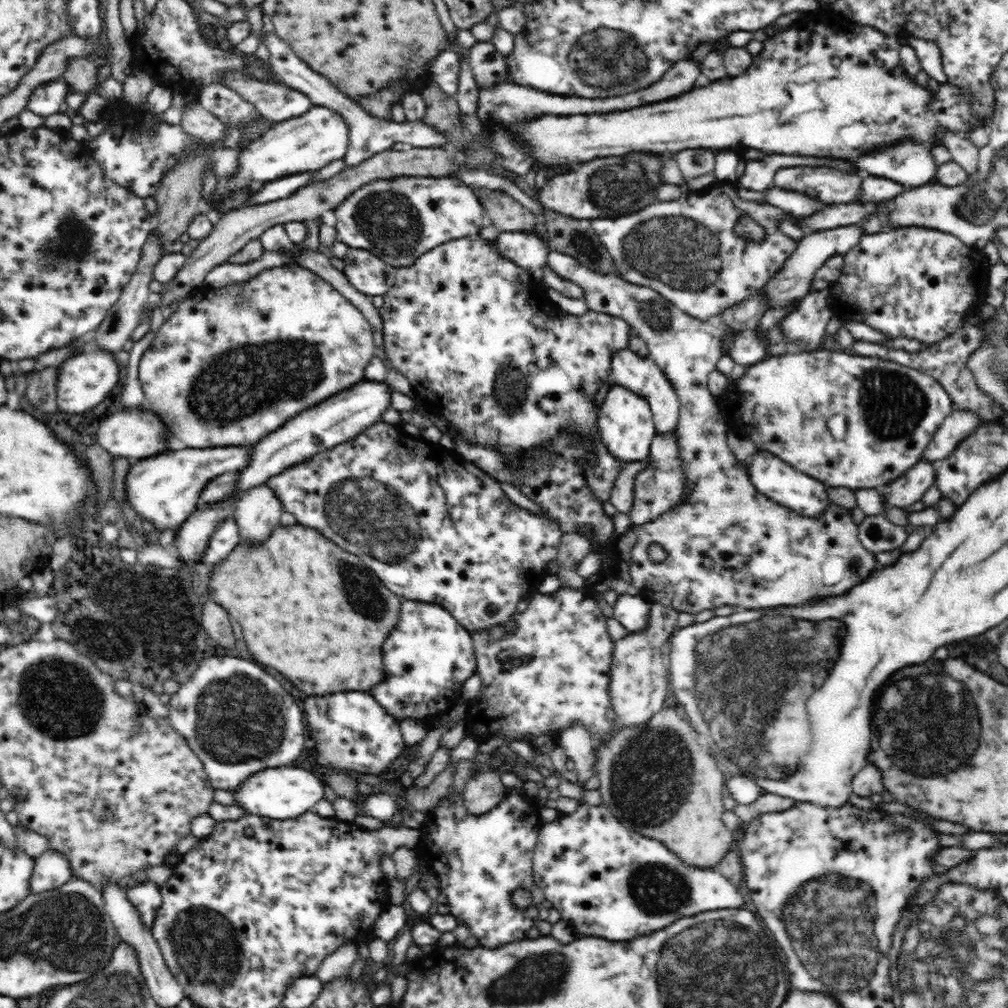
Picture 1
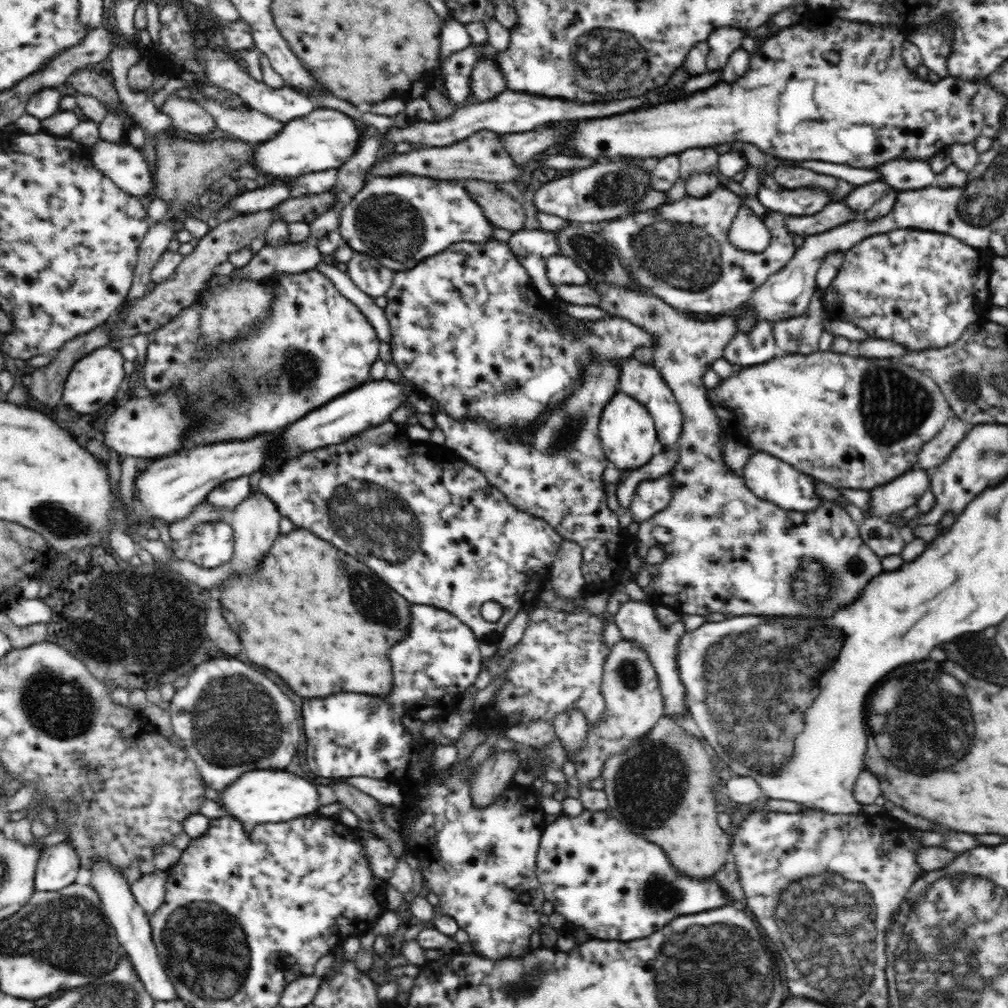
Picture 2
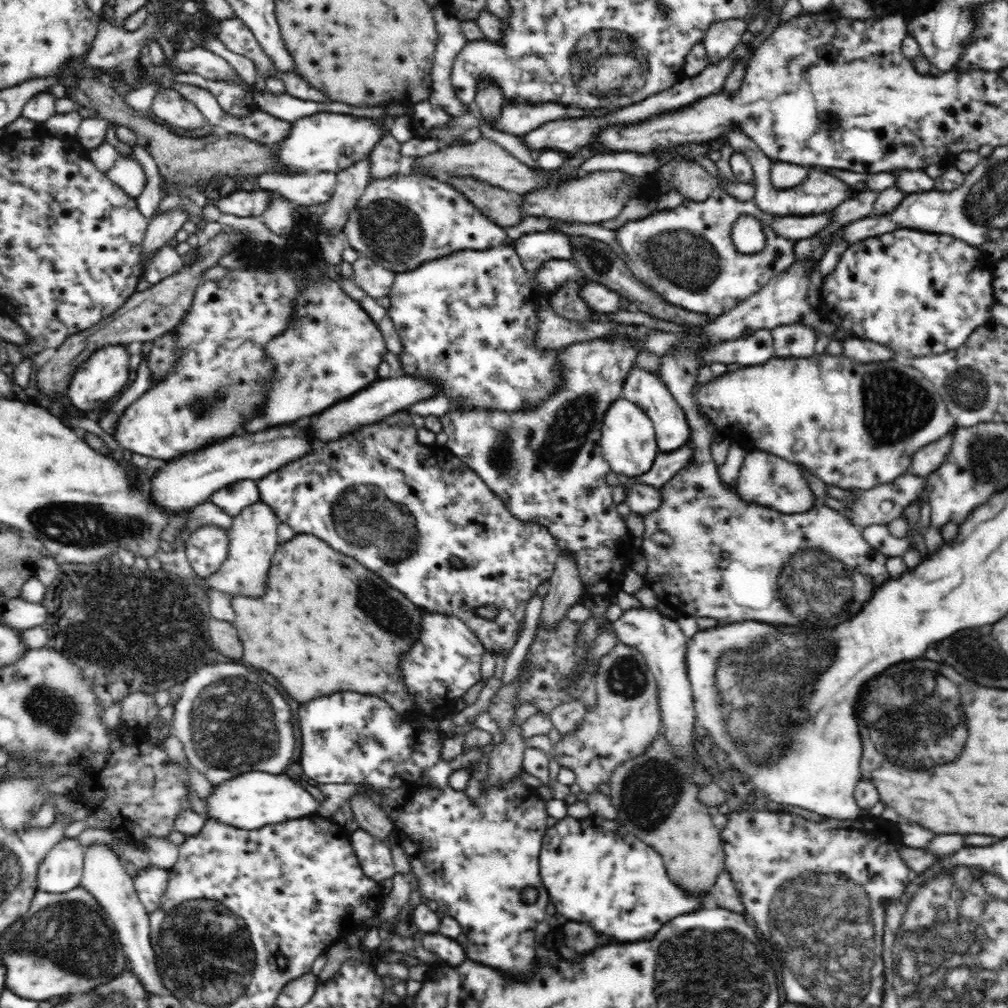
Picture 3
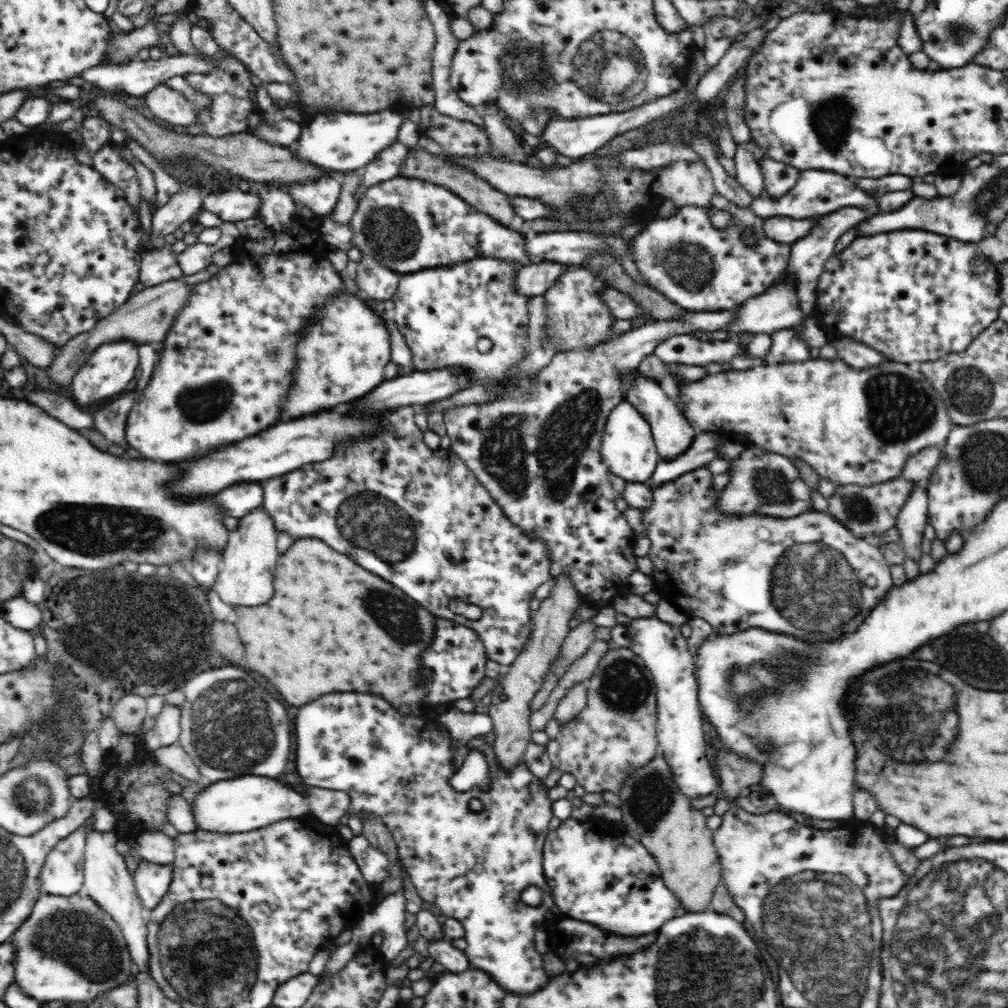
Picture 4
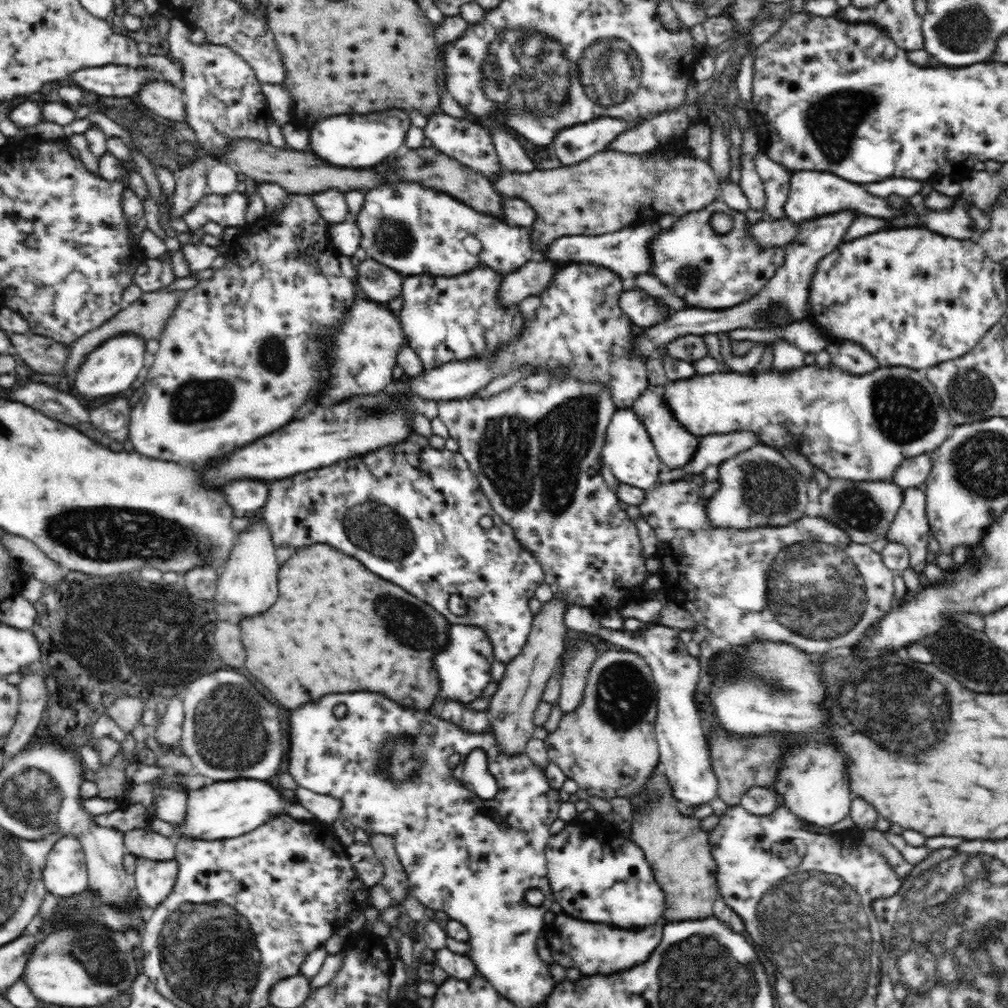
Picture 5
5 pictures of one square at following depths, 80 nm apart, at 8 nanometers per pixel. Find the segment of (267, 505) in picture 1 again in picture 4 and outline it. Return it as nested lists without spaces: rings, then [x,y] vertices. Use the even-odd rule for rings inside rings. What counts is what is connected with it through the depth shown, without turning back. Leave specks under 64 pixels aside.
[[[262,506],[240,518],[239,526],[228,534],[228,544],[222,551],[224,568],[219,571],[213,584],[213,590],[219,594],[222,602],[230,606],[260,606],[272,598],[274,570],[278,562],[276,538],[274,521]]]

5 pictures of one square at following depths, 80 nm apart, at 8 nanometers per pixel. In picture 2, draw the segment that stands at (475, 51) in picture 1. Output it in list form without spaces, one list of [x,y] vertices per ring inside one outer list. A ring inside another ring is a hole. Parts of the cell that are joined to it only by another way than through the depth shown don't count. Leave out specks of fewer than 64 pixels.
[[[480,56],[471,74],[471,92],[476,102],[496,98],[506,90],[506,83],[501,68],[495,65],[491,56]]]

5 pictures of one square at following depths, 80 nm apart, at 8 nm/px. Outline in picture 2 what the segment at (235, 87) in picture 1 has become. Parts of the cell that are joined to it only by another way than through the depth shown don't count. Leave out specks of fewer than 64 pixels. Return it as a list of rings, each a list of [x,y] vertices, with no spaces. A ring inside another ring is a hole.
[[[206,48],[200,49],[199,58],[201,58],[201,62],[205,66],[205,78],[208,83],[240,96],[249,108],[259,110],[280,122],[286,123],[306,116],[316,108],[315,102],[304,92],[299,92],[290,86],[272,88],[263,81],[256,81],[253,77],[250,77],[248,71],[240,69],[232,56],[222,51],[214,51]]]

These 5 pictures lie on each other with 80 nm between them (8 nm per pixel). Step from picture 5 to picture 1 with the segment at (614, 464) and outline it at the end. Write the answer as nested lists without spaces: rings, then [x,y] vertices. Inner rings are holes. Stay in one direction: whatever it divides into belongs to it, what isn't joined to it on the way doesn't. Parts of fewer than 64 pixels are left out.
[[[612,385],[598,408],[597,425],[602,442],[614,458],[623,463],[644,461],[650,454],[650,444],[657,430],[648,401],[620,385]]]

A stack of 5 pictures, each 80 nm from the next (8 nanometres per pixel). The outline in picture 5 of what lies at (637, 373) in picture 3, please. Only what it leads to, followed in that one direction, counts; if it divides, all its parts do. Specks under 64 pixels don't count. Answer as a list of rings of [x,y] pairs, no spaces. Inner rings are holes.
[[[652,386],[646,392],[642,392],[636,400],[634,400],[633,411],[639,417],[640,422],[644,425],[647,433],[650,435],[650,440],[655,446],[657,455],[662,463],[670,470],[676,470],[680,466],[686,466],[696,448],[698,448],[699,437],[688,432],[675,418],[673,412],[663,399],[662,392]]]

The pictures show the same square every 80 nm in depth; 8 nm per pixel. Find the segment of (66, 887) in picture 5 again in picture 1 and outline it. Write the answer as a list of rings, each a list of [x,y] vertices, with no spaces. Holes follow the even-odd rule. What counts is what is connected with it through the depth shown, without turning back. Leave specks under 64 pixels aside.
[[[47,849],[35,859],[35,866],[30,876],[30,890],[36,894],[60,888],[72,879],[69,860],[62,853]]]

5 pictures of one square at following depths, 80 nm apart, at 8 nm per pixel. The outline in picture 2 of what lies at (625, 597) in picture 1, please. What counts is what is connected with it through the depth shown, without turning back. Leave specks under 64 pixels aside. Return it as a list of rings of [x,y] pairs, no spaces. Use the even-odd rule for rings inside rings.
[[[629,598],[620,604],[618,612],[615,614],[614,623],[620,629],[622,639],[635,640],[647,653],[658,675],[665,714],[674,720],[678,720],[677,716],[682,716],[687,711],[686,697],[684,697],[686,696],[686,687],[680,681],[678,663],[676,663],[676,656],[678,656],[676,646],[678,646],[680,638],[686,632],[683,621],[679,619],[678,622],[672,625],[672,628],[662,627],[662,623],[656,619],[656,611],[654,611],[652,603],[648,601],[634,601]]]

